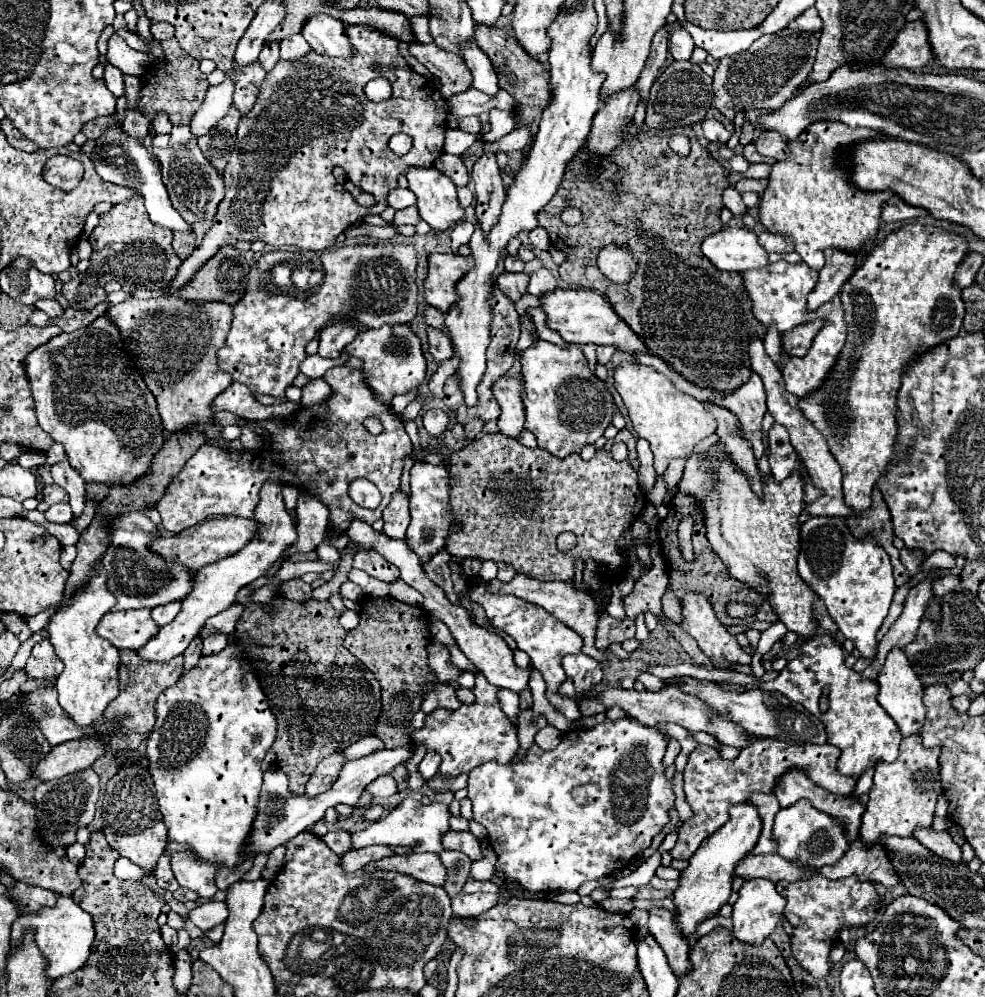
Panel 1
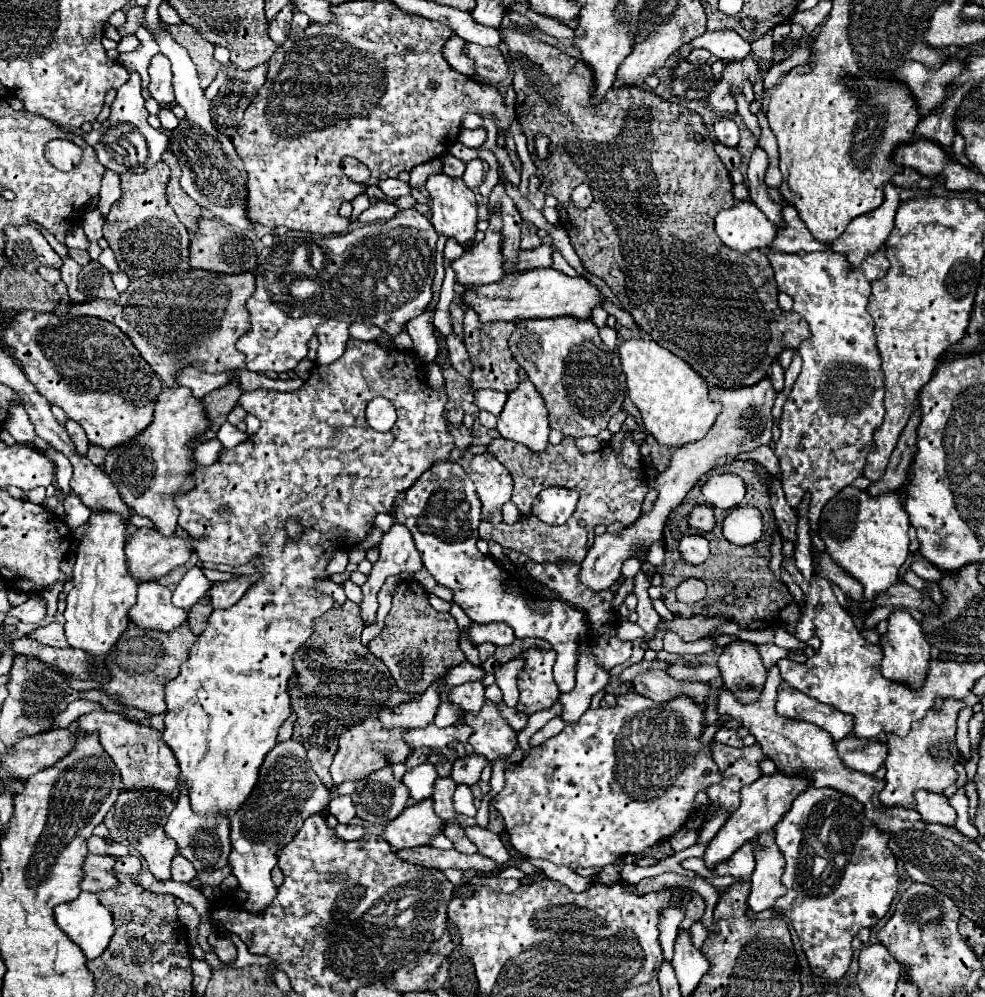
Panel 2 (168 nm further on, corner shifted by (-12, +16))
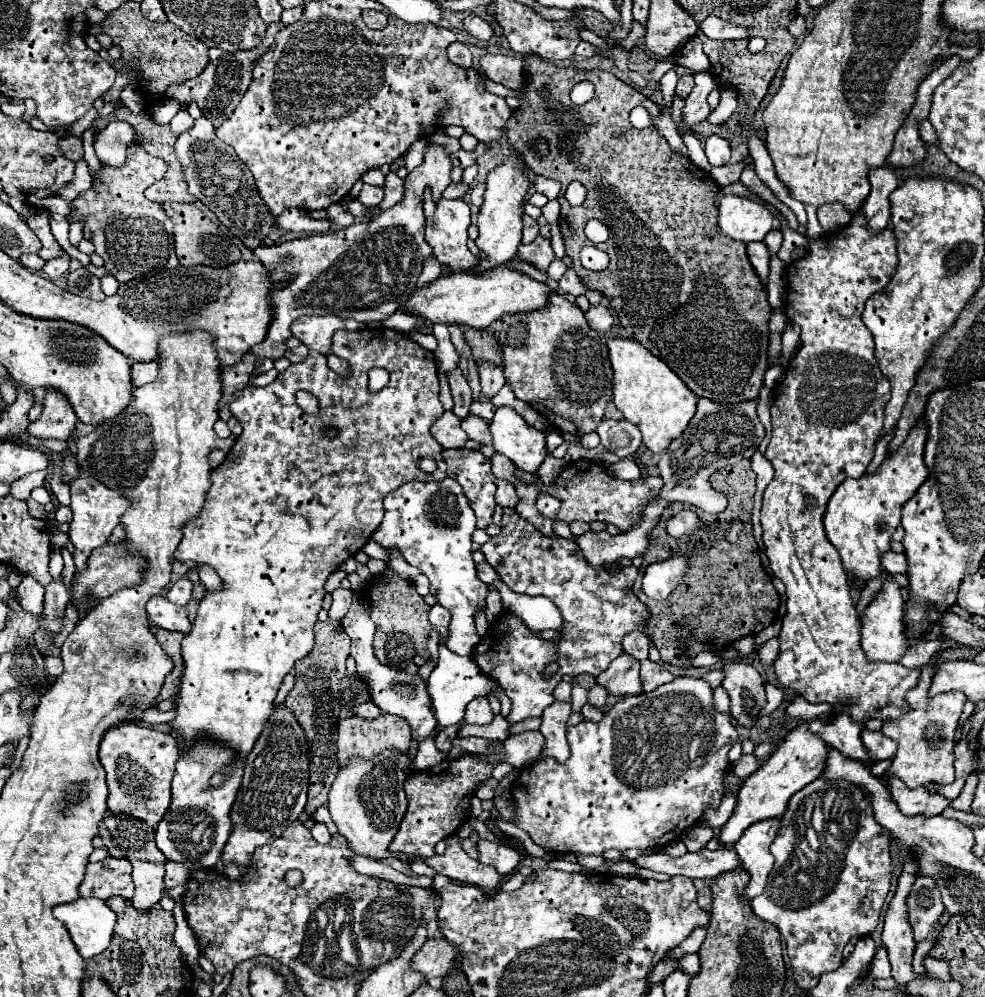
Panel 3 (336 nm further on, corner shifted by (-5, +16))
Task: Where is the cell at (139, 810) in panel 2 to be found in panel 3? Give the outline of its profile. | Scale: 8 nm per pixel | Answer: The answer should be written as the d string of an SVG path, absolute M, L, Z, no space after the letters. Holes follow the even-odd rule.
M106 816L104 824L112 834L114 846L118 850L122 850L124 856L134 866L132 878L134 878L134 884L136 884L136 892L134 892L130 902L138 912L148 912L162 898L162 892L164 892L164 864L168 862L166 856L154 844L154 828L150 828L146 822L142 822L138 818L132 818L132 816Z

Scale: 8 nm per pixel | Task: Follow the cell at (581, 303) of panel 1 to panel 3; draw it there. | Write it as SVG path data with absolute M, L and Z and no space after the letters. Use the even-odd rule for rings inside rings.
M508 266L502 268L490 268L486 272L456 272L448 276L440 276L434 282L416 288L410 294L410 300L400 308L408 314L420 316L432 324L460 324L470 328L488 328L492 322L500 320L504 314L514 312L530 312L544 308L548 304L550 288L542 282L536 282L534 278L520 274L516 270L510 270Z

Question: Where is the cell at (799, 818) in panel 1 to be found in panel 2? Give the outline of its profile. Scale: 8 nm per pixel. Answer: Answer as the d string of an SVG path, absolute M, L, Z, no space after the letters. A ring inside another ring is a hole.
M807 788L793 800L789 812L775 826L775 842L787 860L781 878L787 886L787 894L781 896L773 908L793 922L811 970L823 980L837 980L849 970L853 956L851 940L859 928L875 926L887 914L895 898L899 876L895 856L887 846L887 836L865 818L863 806L855 798L833 788Z

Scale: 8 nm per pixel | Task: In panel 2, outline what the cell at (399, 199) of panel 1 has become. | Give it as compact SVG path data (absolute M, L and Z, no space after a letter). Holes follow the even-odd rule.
M387 178L387 180L379 182L379 188L381 188L389 198L399 198L399 196L411 194L409 184L403 182L403 180L399 180L399 178Z

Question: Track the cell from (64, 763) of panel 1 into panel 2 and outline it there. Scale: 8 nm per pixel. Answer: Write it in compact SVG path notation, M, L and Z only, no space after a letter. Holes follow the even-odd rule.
M55 728L17 742L15 748L1 754L1 762L5 770L9 770L9 776L27 780L31 774L41 772L65 758L73 750L75 742L77 736L71 730Z

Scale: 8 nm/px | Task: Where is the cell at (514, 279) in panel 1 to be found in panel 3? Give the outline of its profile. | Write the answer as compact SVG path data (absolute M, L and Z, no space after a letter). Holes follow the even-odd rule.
M538 236L532 244L520 244L518 248L518 256L530 264L534 264L540 270L548 270L550 262L554 260L554 252L550 246L548 238Z

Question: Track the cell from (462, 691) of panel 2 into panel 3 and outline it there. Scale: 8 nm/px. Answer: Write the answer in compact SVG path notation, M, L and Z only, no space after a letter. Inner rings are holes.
M478 698L478 700L472 700L468 706L466 706L466 716L464 720L468 724L478 724L478 726L486 726L490 724L494 718L492 710L490 710L490 704L486 698Z

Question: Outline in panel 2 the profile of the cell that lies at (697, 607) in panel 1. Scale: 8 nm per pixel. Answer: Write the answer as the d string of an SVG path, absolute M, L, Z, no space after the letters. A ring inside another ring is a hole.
M733 638L723 646L723 654L717 662L725 686L745 704L759 700L761 688L767 678L767 670L757 648L759 646L753 642Z

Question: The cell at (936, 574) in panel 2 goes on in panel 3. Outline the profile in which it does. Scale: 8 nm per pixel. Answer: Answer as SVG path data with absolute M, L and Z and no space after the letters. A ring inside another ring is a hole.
M886 552L880 556L880 562L884 566L886 572L890 574L906 574L906 560L902 554L894 554L894 552Z

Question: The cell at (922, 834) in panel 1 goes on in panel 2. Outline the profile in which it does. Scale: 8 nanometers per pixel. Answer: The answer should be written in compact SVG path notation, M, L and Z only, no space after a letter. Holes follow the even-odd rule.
M919 790L919 792L915 792L915 800L917 800L917 812L921 814L923 822L955 826L957 814L943 794Z

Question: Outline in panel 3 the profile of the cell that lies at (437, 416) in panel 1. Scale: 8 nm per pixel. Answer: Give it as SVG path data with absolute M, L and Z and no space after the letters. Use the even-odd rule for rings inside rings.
M444 412L444 416L432 426L432 436L434 440L438 440L438 444L448 450L448 448L464 448L468 436L466 432L460 428L458 418L454 416L454 412Z

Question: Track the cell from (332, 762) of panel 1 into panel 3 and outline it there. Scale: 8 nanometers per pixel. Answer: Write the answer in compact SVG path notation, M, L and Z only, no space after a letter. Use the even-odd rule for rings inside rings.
M380 714L374 720L366 720L366 718L344 718L338 724L338 738L336 738L336 746L338 746L338 764L346 764L352 756L360 756L360 758L374 758L378 752L382 752L384 748L396 748L406 752L408 750L408 742L410 742L412 734L410 734L410 726L406 724L406 720L402 720L400 716L392 716L392 714Z

